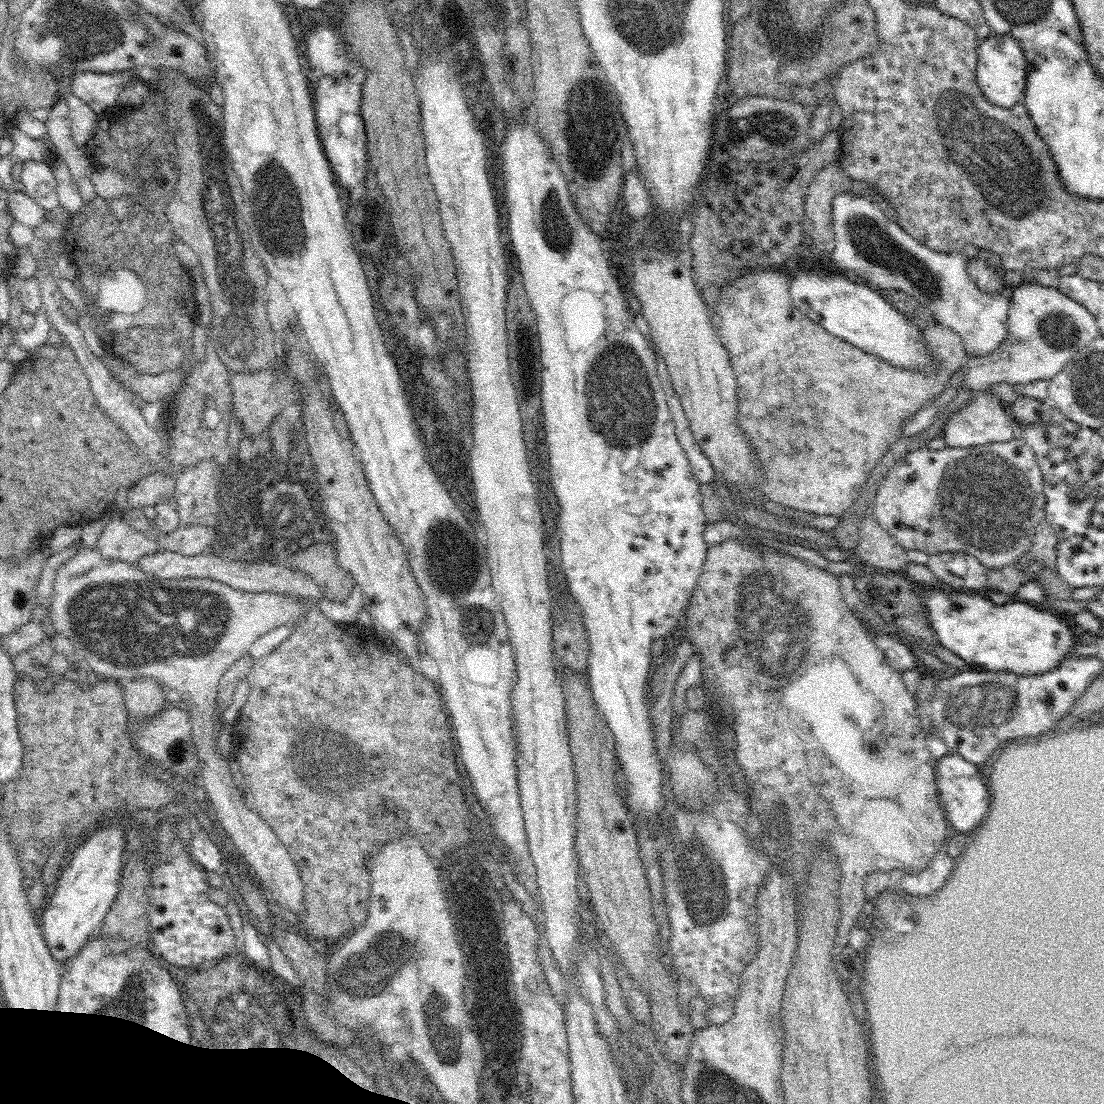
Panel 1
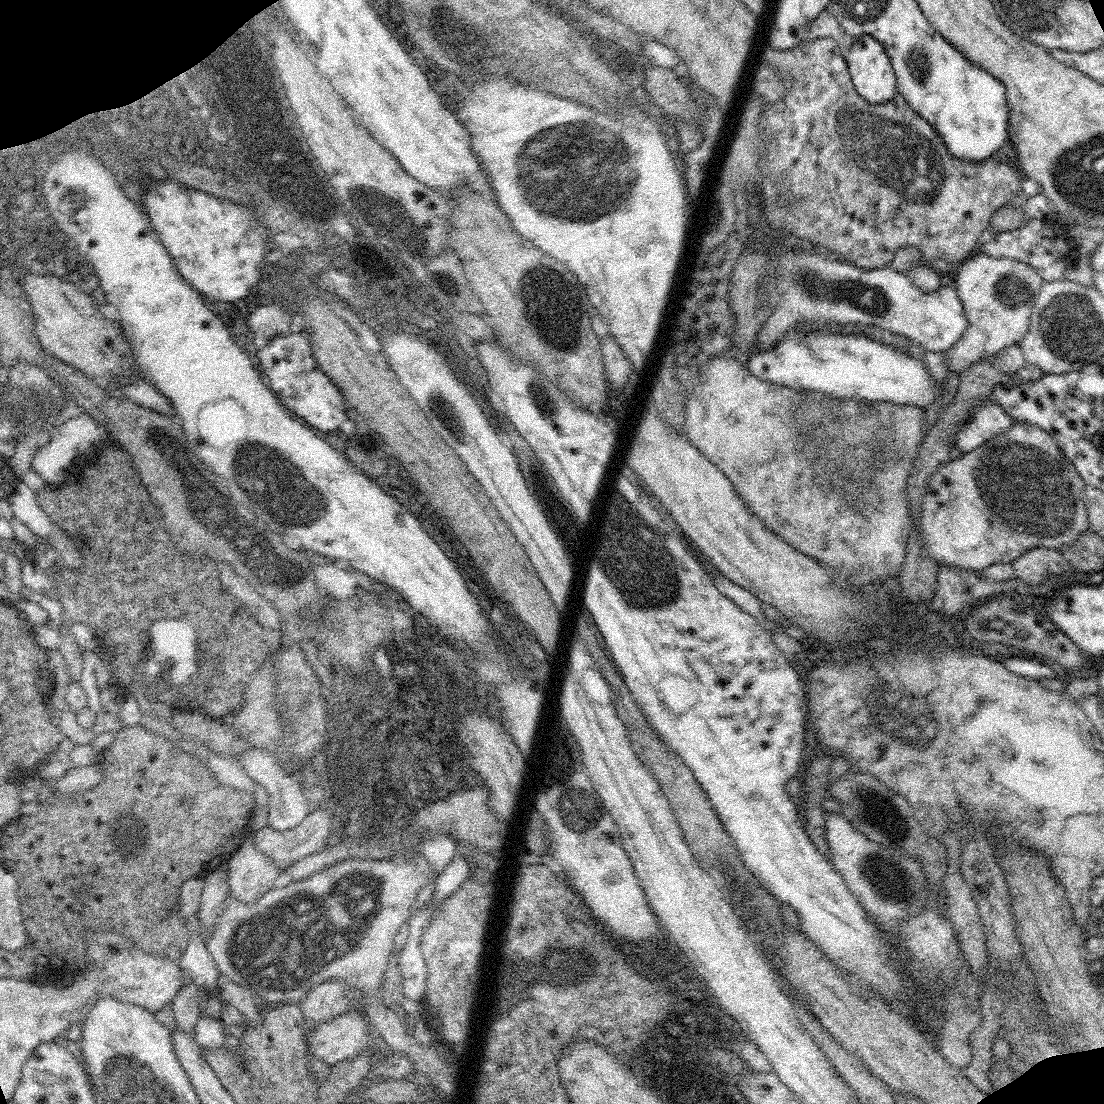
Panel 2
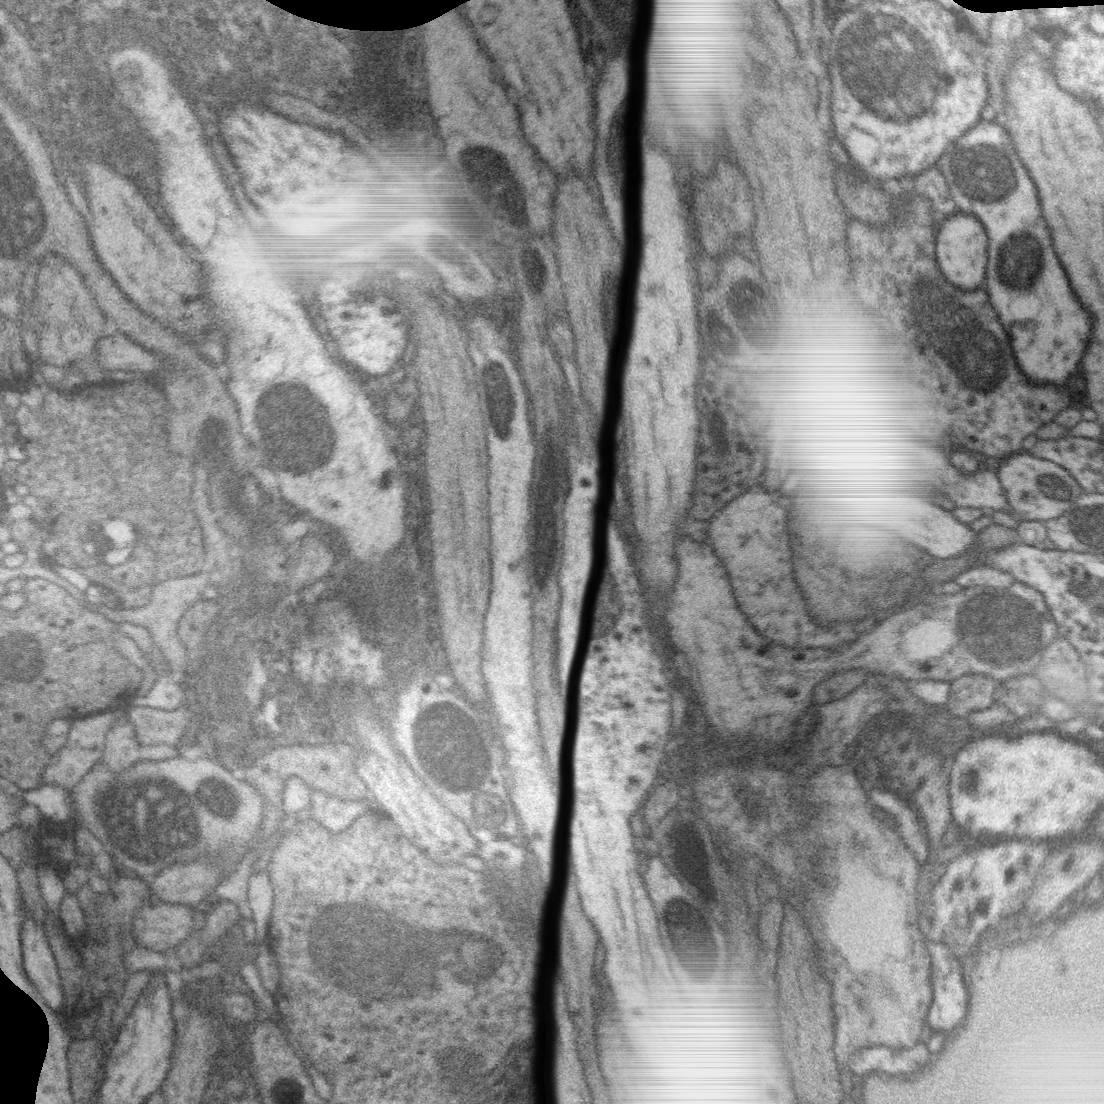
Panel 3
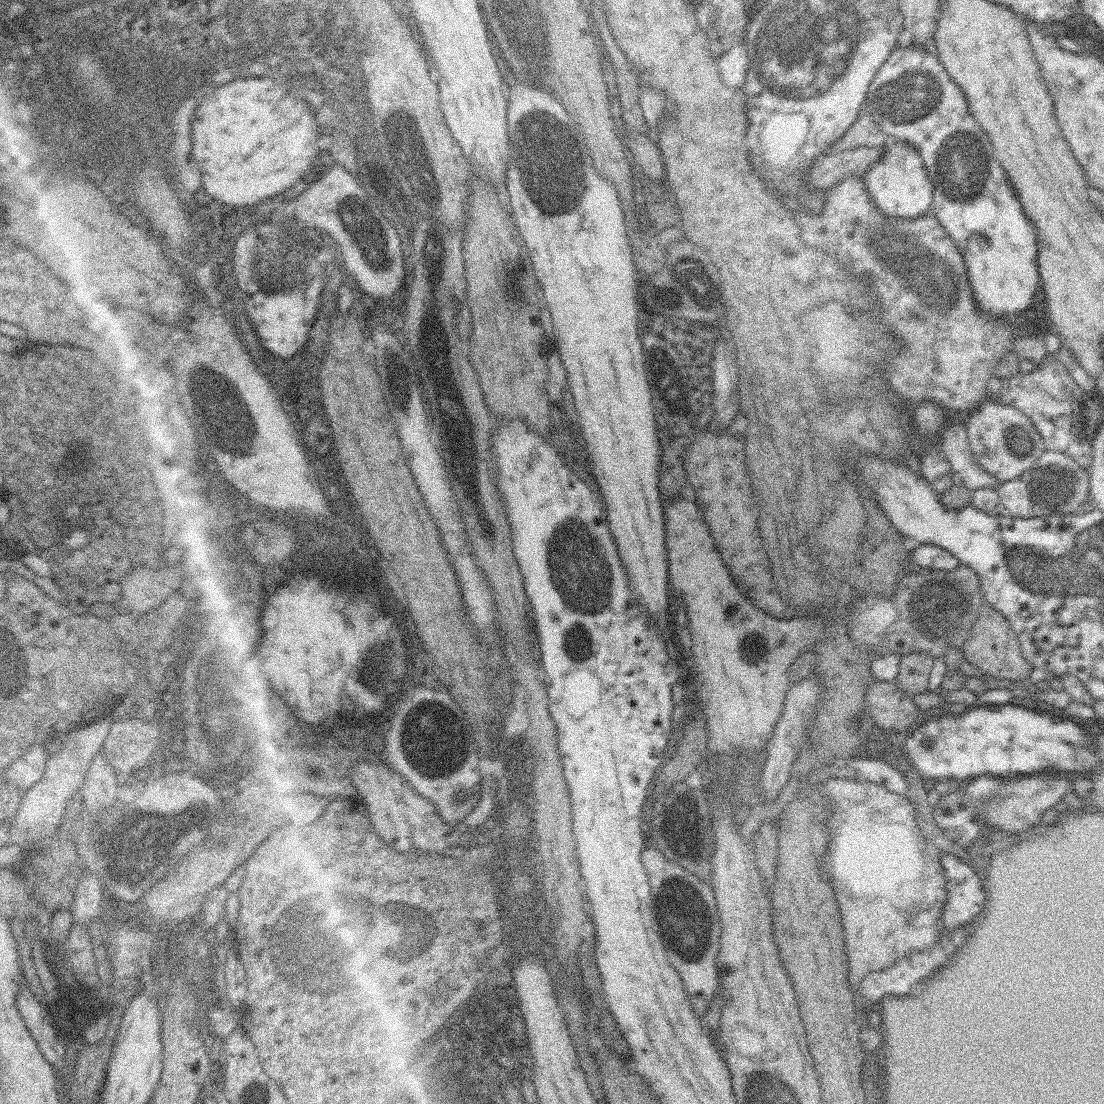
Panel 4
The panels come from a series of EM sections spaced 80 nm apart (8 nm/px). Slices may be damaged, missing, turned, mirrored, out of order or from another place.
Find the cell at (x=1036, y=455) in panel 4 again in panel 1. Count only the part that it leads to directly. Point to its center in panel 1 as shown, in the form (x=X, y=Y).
(x=1045, y=330)

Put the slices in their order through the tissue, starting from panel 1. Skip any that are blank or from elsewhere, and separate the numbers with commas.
1, 2, 3, 4

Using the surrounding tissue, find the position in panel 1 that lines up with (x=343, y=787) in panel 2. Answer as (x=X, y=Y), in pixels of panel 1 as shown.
(x=218, y=510)

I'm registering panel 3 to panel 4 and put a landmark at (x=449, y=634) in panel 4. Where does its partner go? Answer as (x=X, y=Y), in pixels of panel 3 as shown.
(x=471, y=638)

